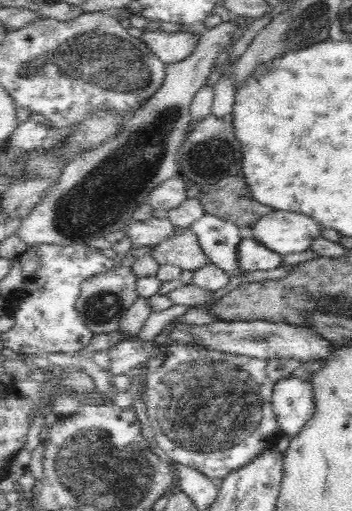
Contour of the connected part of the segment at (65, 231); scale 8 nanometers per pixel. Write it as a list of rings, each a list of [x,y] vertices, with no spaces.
[[[234,21],[222,22],[213,28],[208,28],[202,35],[198,36],[198,43],[194,51],[182,61],[172,62],[166,68],[166,75],[160,89],[139,105],[134,111],[134,115],[124,123],[123,131],[113,136],[107,143],[98,145],[94,149],[74,157],[68,161],[62,169],[62,175],[58,183],[52,187],[52,191],[38,203],[30,215],[22,219],[20,229],[16,234],[28,246],[36,245],[75,245],[106,237],[108,233],[114,233],[123,227],[132,215],[132,211],[137,209],[142,203],[148,203],[149,193],[163,181],[180,176],[177,157],[179,147],[187,139],[187,134],[191,130],[190,104],[194,95],[198,93],[200,87],[206,83],[208,75],[215,67],[218,54],[222,52],[226,45],[232,41],[232,34],[235,31]]]

